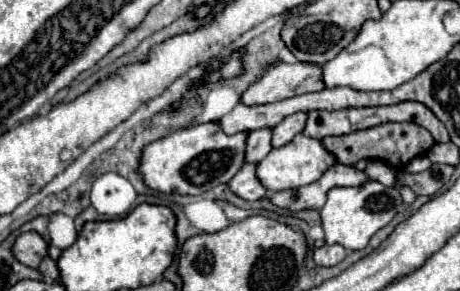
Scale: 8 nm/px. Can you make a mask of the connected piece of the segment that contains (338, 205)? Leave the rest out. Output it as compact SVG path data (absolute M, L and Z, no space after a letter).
M369 181L361 187L335 187L327 193L327 203L321 209L321 225L325 231L327 245L343 245L345 249L363 249L367 247L369 239L391 223L397 215L401 195L395 187L385 187L377 181Z

